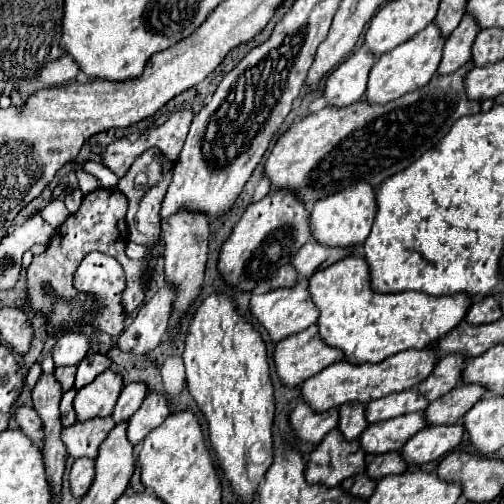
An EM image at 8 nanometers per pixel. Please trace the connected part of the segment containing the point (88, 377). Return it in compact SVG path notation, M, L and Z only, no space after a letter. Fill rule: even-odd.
M90 353L90 355L86 355L86 359L82 359L82 363L78 363L74 389L82 389L82 387L88 385L98 373L106 371L110 365L112 365L112 361L110 361L106 355L100 355L100 353Z

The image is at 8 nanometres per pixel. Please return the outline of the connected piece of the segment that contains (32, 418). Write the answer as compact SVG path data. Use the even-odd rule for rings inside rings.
M26 405L16 407L14 419L18 421L18 427L22 429L22 433L26 433L28 439L34 441L34 445L42 445L42 421L32 407L26 407Z

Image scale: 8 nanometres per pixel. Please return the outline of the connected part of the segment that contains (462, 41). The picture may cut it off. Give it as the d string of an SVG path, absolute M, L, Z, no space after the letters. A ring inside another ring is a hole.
M464 15L460 25L446 39L446 45L444 45L444 51L442 51L442 61L438 65L436 75L450 75L470 61L472 41L478 35L478 29L480 27L476 25L476 21L470 15Z

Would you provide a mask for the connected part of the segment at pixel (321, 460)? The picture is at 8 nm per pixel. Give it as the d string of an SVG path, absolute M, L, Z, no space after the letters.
M332 429L310 453L304 475L308 483L336 487L344 479L364 473L364 469L364 451L358 441L346 441L340 431Z

